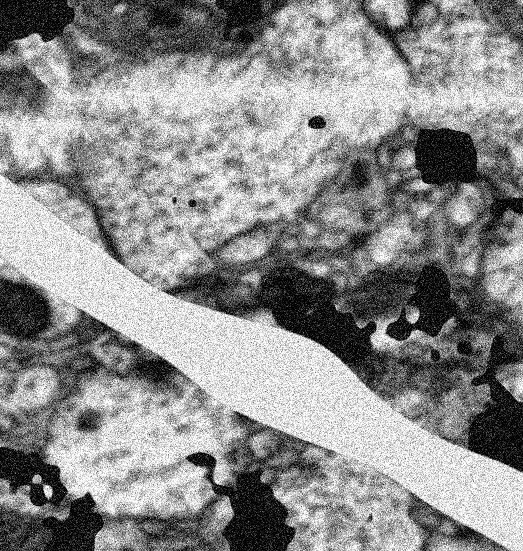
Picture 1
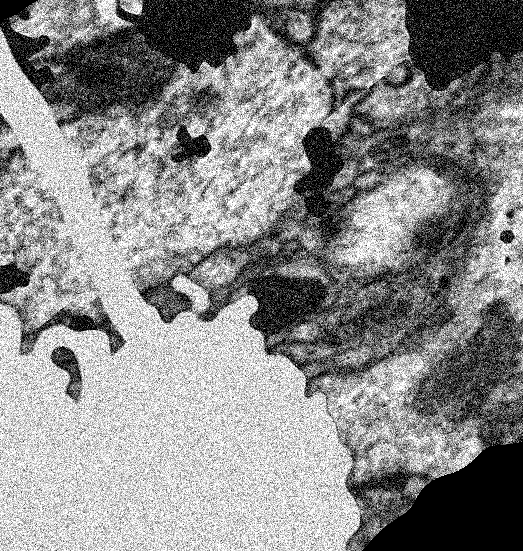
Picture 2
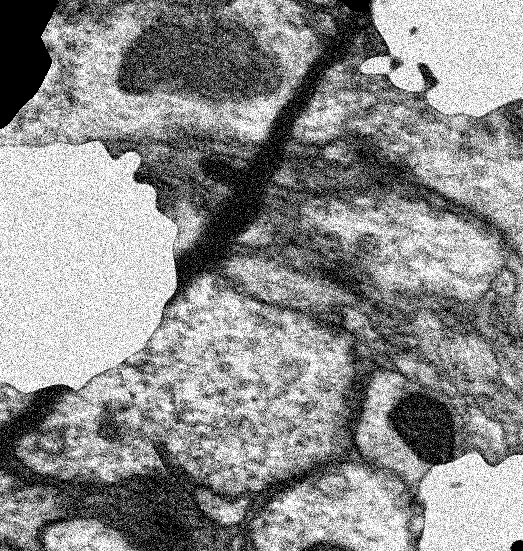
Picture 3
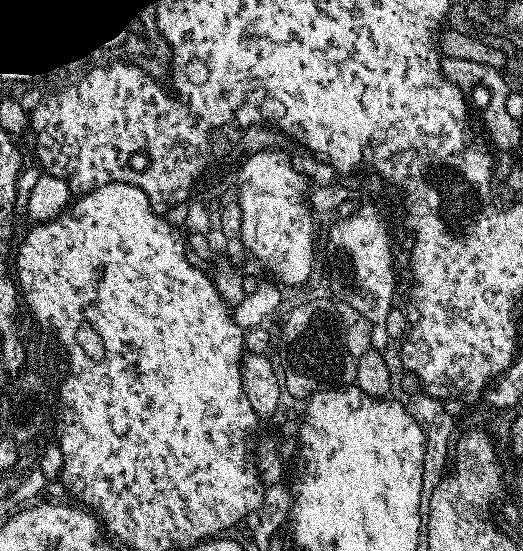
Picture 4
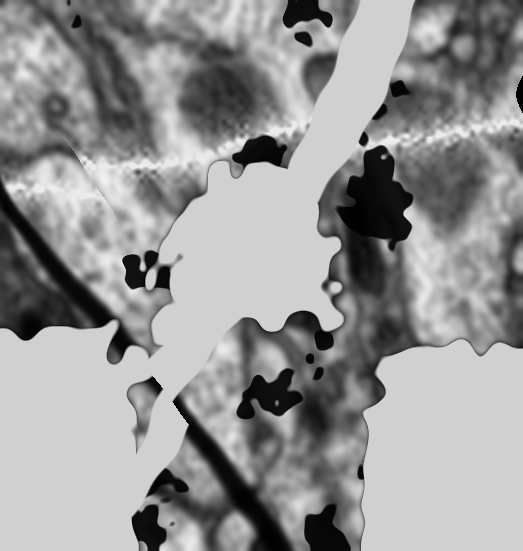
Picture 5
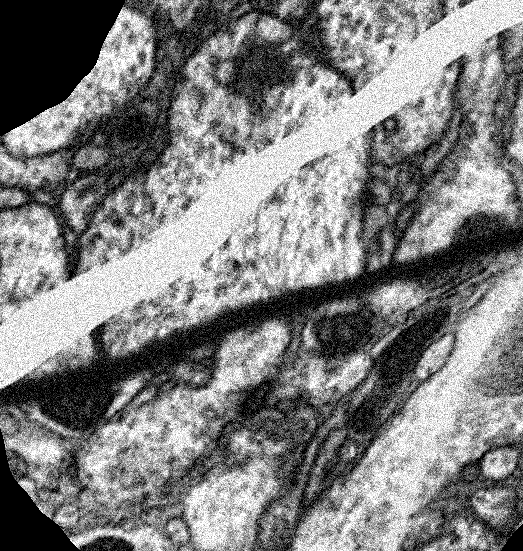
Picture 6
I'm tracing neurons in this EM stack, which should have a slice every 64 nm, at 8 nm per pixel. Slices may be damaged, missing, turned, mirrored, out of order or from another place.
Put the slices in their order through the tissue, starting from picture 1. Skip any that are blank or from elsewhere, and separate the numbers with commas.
1, 4, 2, 3, 5, 6

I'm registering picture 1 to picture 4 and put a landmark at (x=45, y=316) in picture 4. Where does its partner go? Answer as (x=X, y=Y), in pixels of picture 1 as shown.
(x=273, y=19)

